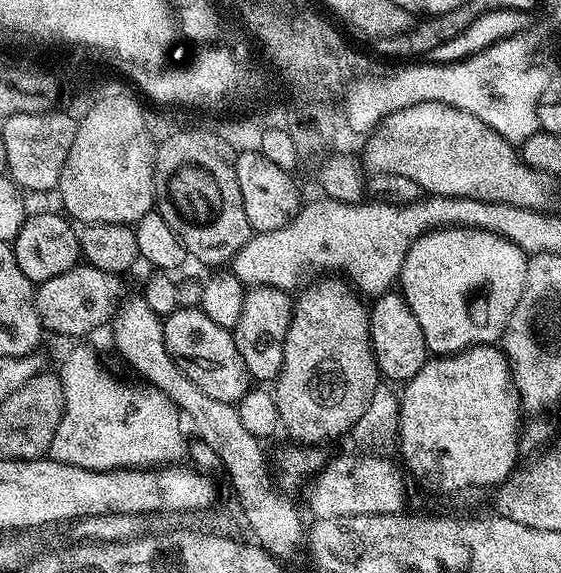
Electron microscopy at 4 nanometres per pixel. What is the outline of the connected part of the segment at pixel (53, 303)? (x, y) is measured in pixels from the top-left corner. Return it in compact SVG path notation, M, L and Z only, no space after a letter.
M79 264L68 272L54 276L52 280L42 282L34 296L34 307L40 316L43 327L54 334L67 334L78 338L81 334L90 334L115 317L122 298L123 279L116 274L100 272L100 268Z

